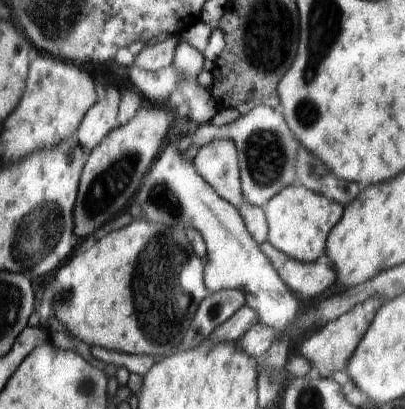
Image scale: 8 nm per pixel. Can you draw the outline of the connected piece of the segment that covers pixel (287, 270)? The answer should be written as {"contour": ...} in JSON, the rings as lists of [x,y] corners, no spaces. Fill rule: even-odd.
{"contour":[[[268,241],[261,244],[261,250],[277,269],[286,286],[303,298],[321,296],[335,282],[335,269],[327,256],[311,263],[302,262],[285,255]]]}

